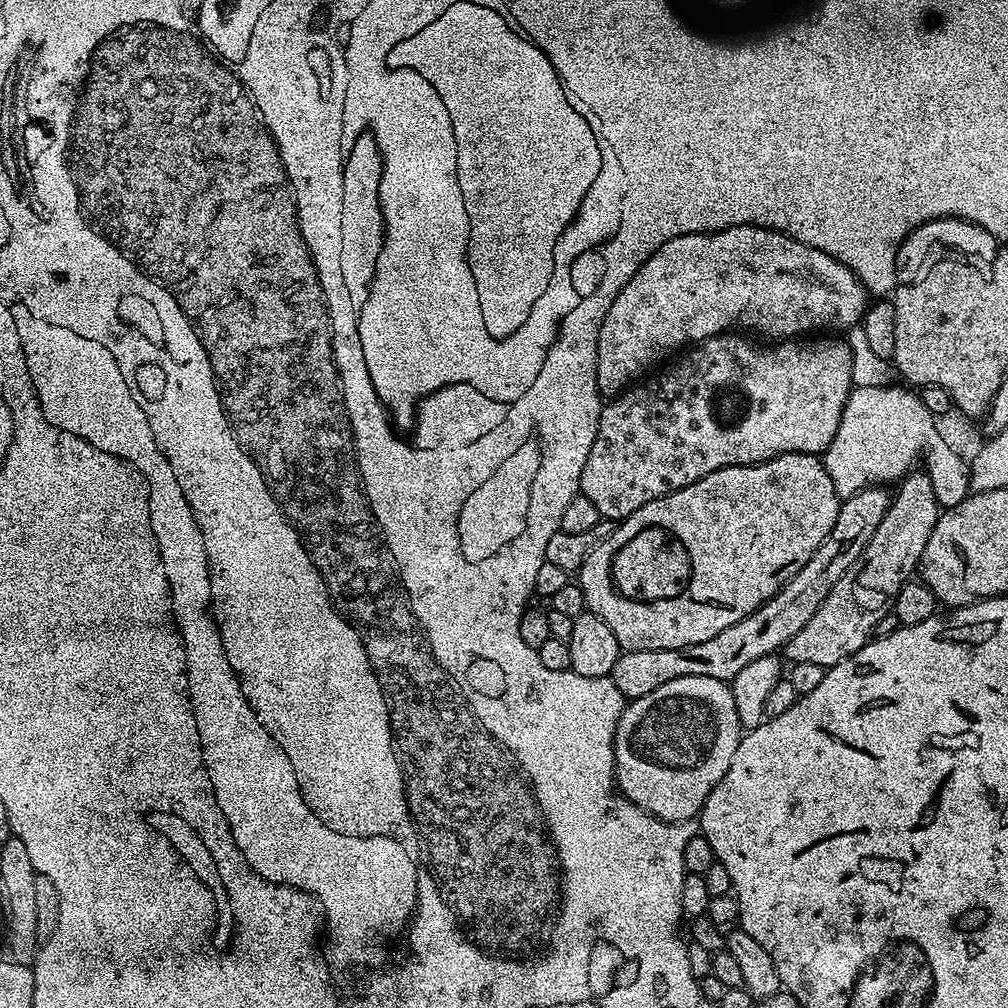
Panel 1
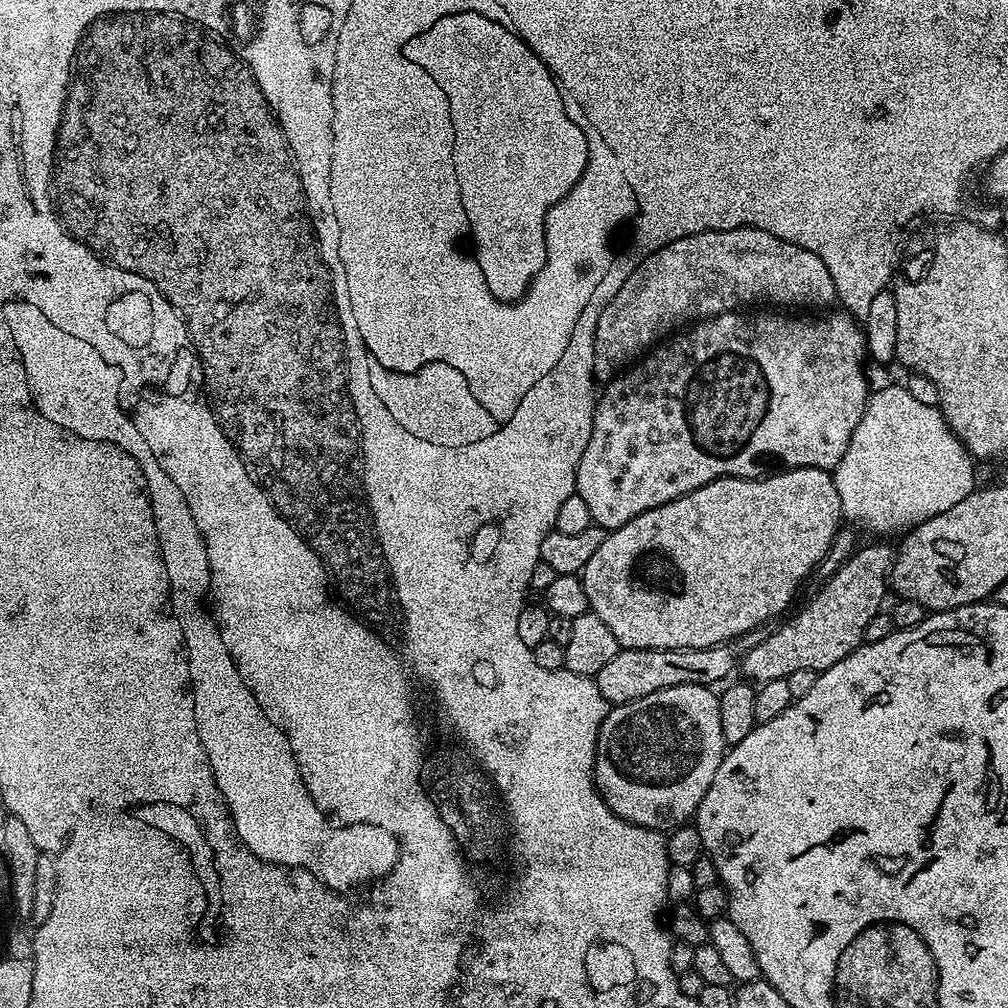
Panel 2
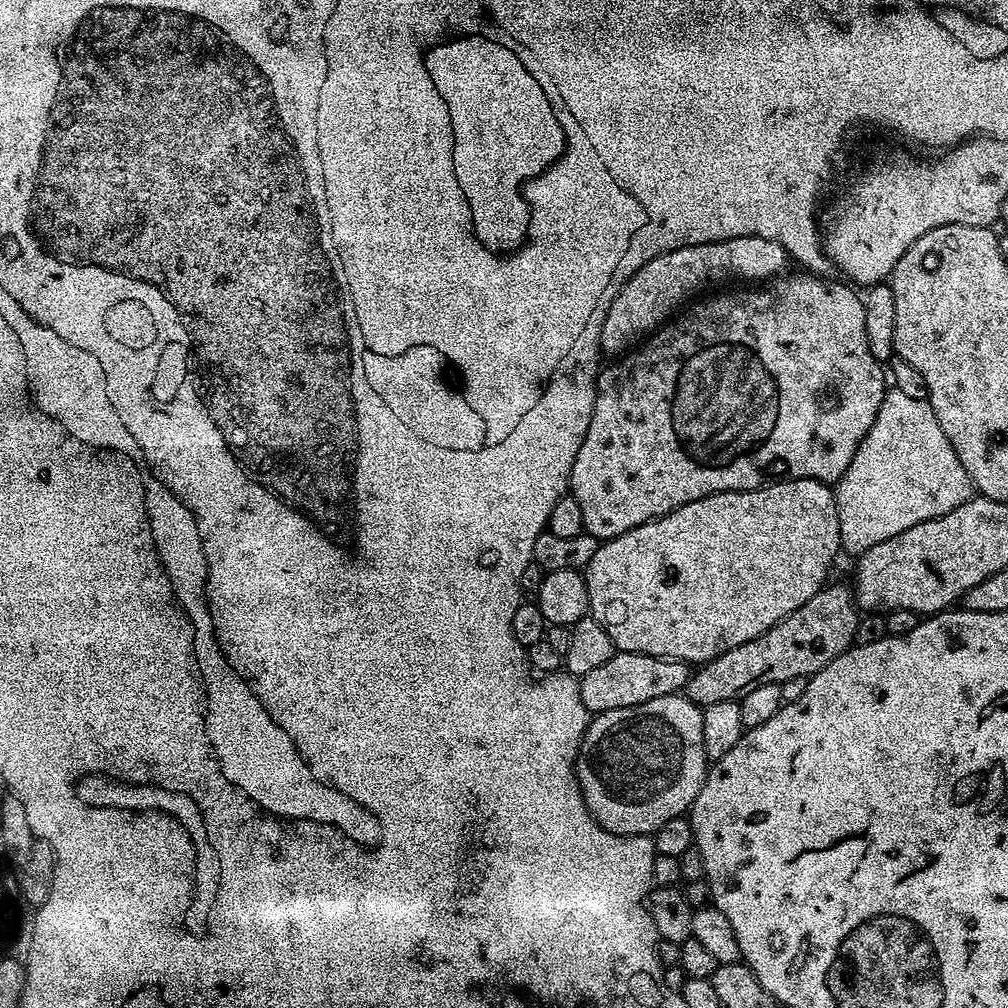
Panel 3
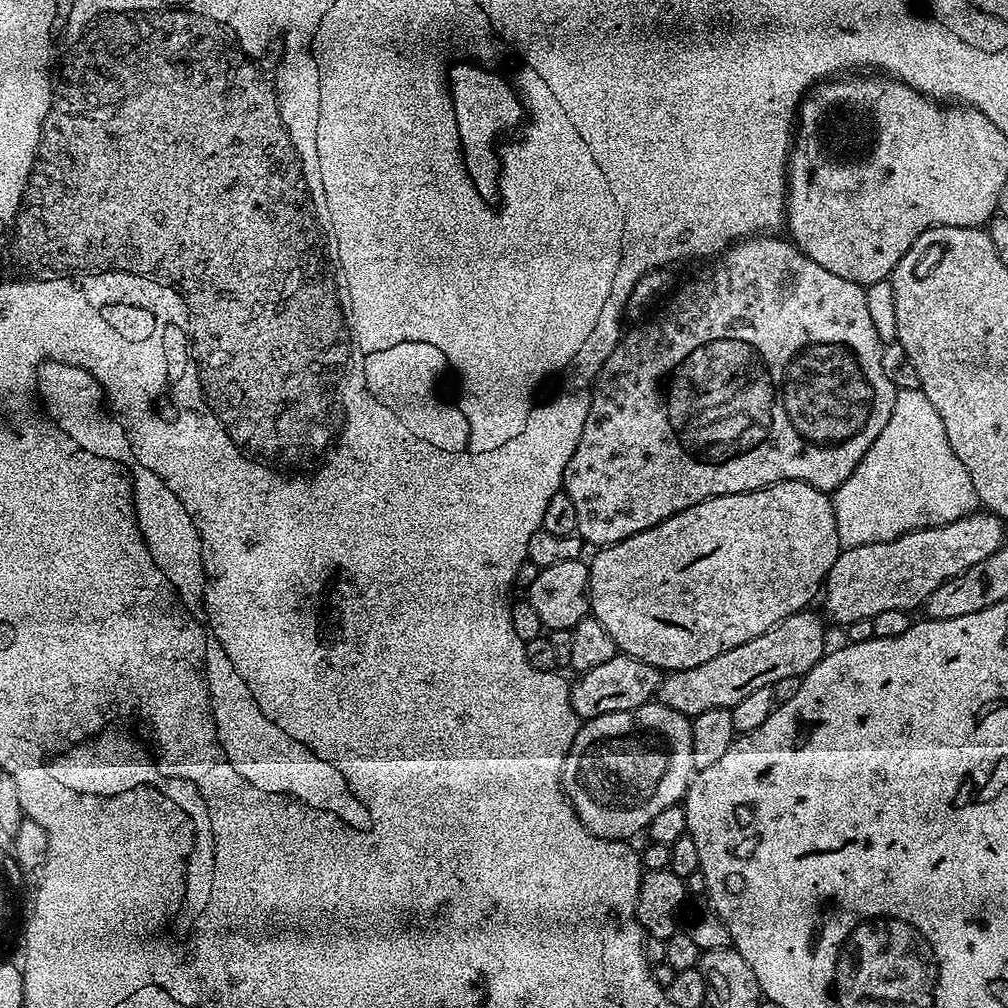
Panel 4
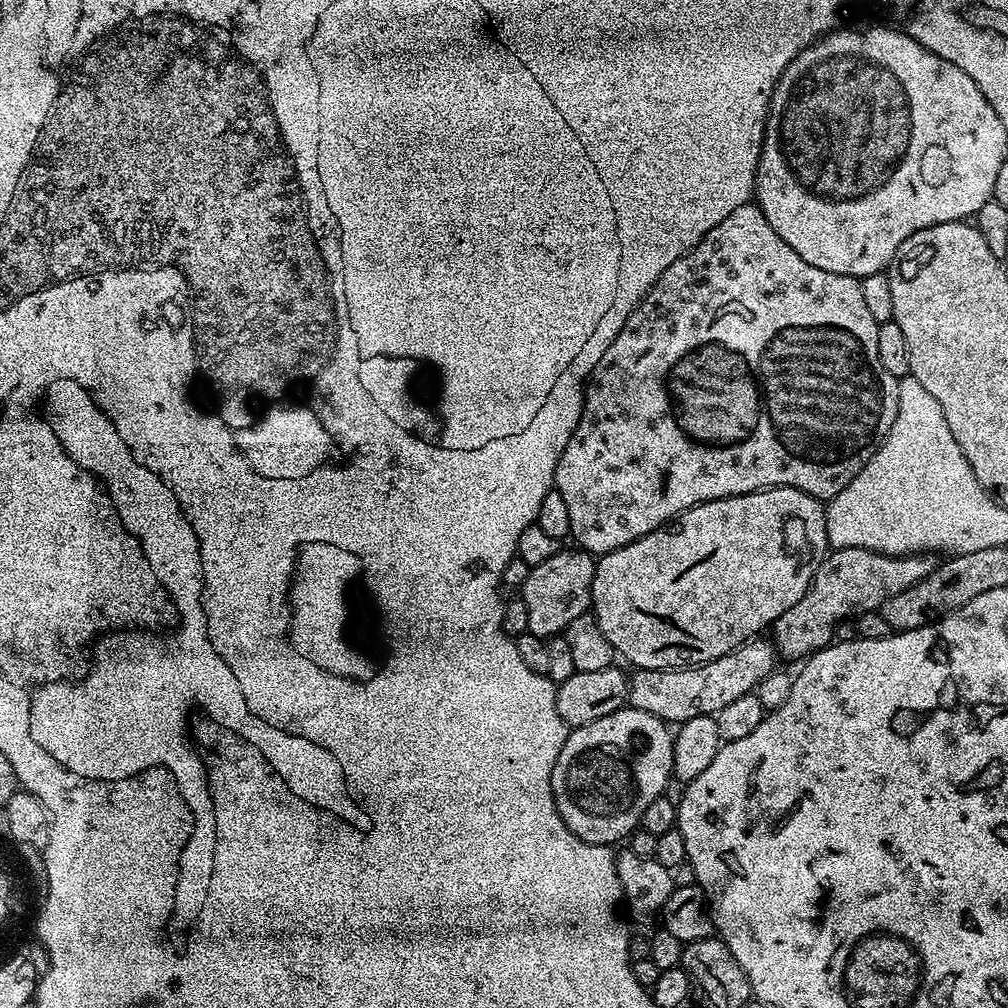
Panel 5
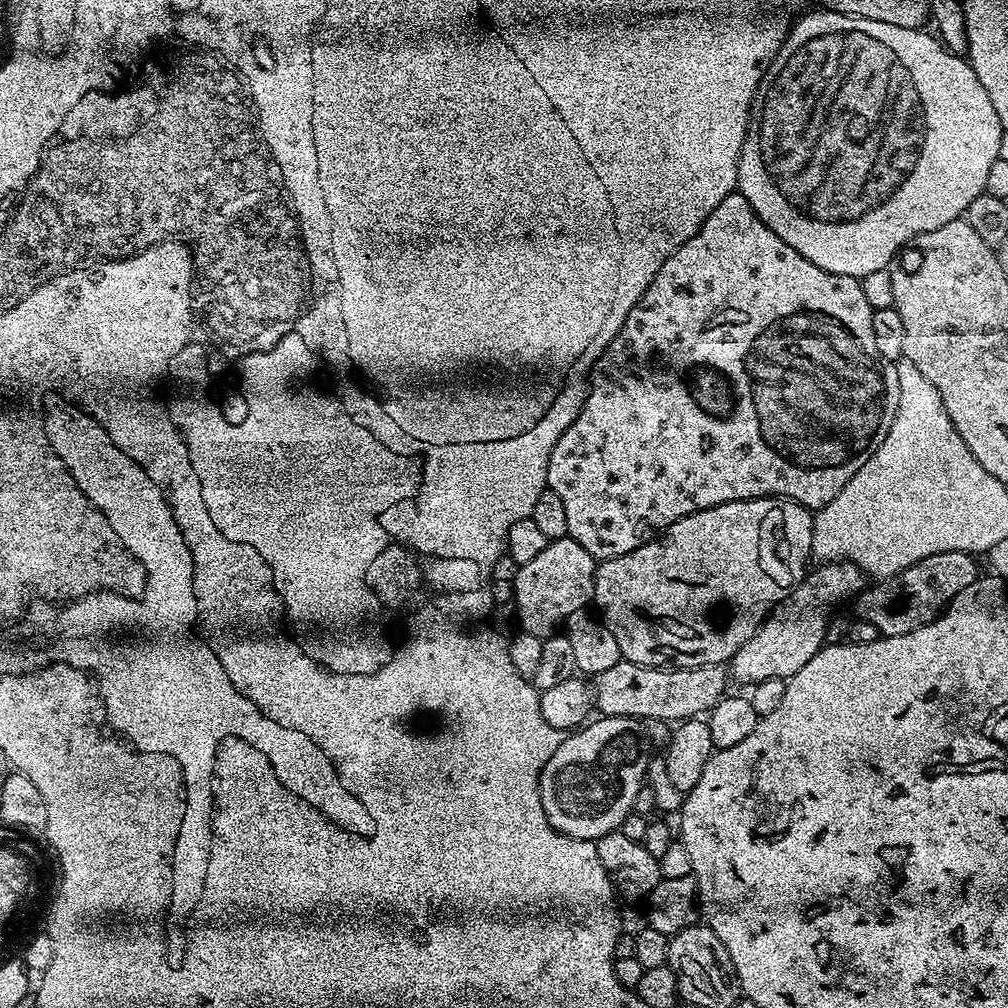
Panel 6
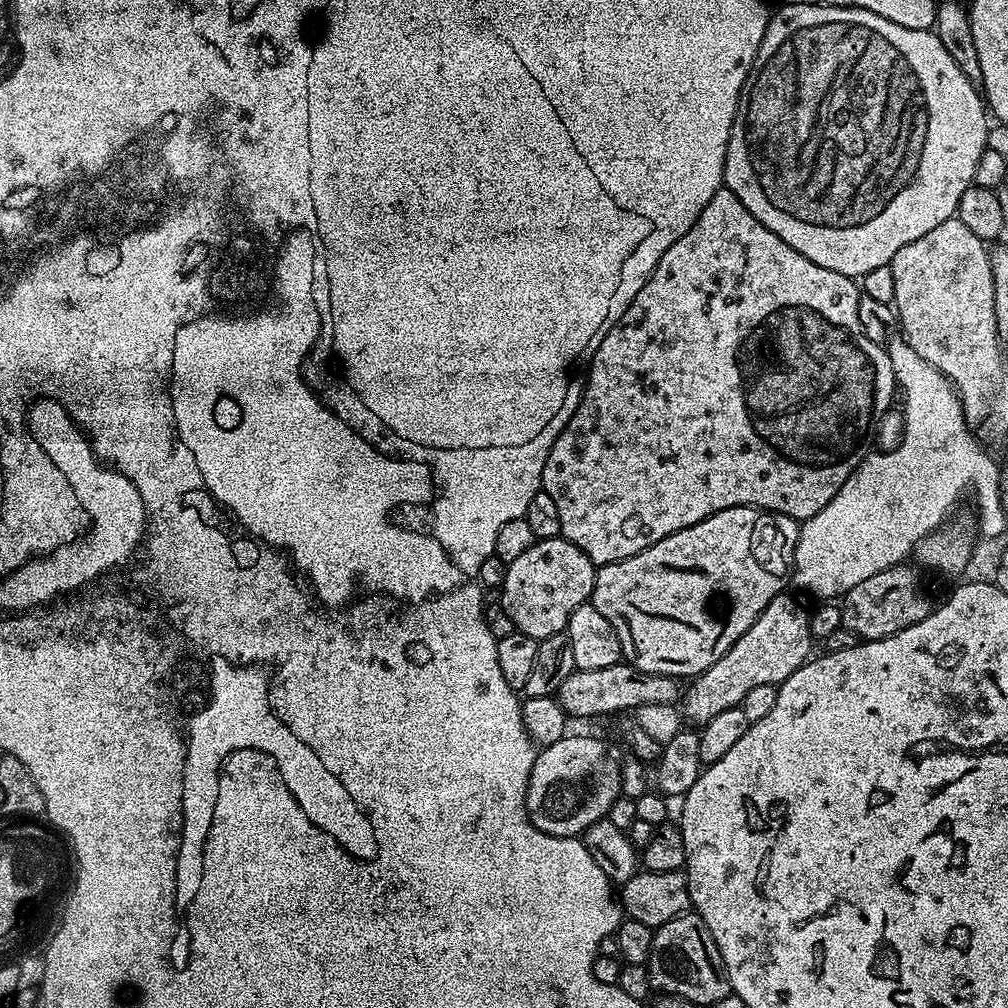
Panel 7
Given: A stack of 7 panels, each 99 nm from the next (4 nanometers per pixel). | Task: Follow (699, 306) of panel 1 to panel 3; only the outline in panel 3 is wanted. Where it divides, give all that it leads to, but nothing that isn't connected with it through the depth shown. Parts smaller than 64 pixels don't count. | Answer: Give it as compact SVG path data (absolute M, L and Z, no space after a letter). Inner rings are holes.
M761 236L691 244L675 248L666 254L658 254L643 264L619 288L614 302L610 302L610 310L606 310L605 321L602 322L600 347L607 355L609 352L609 357L619 357L661 327L677 311L675 308L683 300L693 299L691 296L699 288L704 288L715 280L764 282L781 275L787 269L784 268L787 264L790 264L790 257L786 249L778 246L778 242L770 242L770 238Z

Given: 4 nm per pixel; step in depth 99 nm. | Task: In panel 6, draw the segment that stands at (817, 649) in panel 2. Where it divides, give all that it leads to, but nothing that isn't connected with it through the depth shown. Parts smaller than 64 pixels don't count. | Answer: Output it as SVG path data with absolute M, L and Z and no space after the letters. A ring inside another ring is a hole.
M621 658L590 684L594 708L600 716L629 716L632 720L679 722L703 717L726 695L726 672L719 664L701 668L647 668Z

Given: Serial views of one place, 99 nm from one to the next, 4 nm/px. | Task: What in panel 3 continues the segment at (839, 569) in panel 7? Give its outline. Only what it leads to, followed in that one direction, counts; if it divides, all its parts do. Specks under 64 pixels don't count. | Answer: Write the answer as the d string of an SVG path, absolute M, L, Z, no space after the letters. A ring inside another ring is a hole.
M893 387L885 391L874 424L862 438L850 466L846 466L846 474L836 481L834 495L841 549L859 554L870 550L870 546L878 546L878 542L886 542L886 538L894 538L894 534L902 534L902 530L910 530L910 526L918 526L918 522L933 520L962 506L962 502L972 499L974 489L928 401L910 398Z

